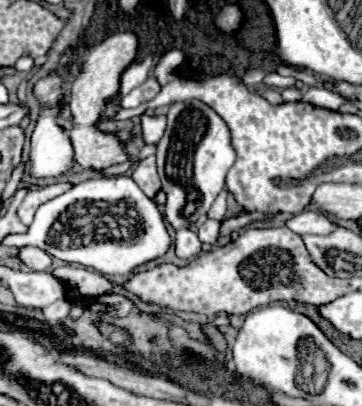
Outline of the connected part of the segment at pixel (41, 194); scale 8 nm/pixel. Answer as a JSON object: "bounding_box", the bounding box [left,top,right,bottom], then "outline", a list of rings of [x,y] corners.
{"bounding_box":[18,184,72,226],"outline":[[[52,184],[52,186],[44,186],[44,188],[30,190],[28,196],[22,200],[22,204],[20,204],[20,208],[18,208],[20,220],[22,220],[26,226],[30,226],[32,220],[34,220],[36,210],[38,210],[44,202],[60,196],[62,192],[66,192],[66,190],[70,190],[70,188],[72,188],[70,184]]]}

